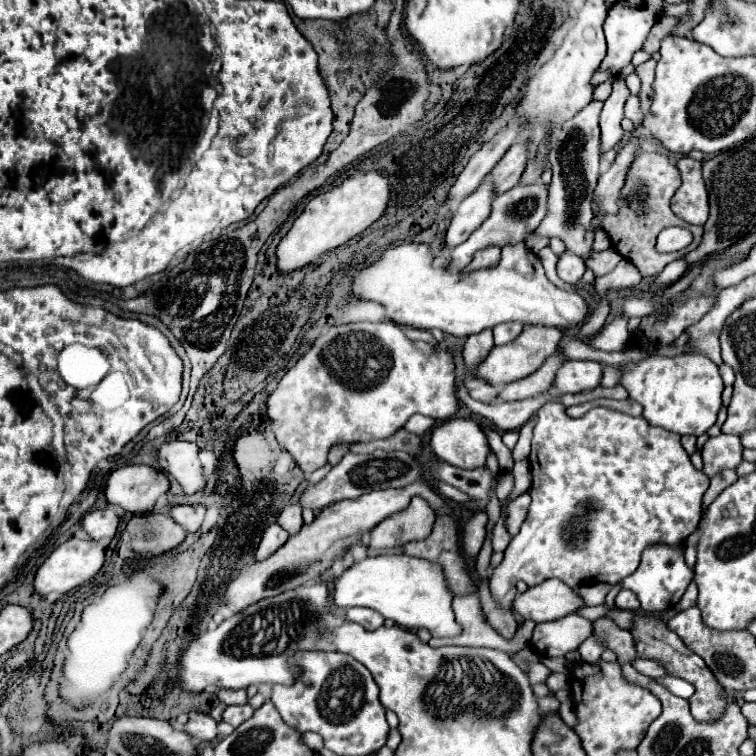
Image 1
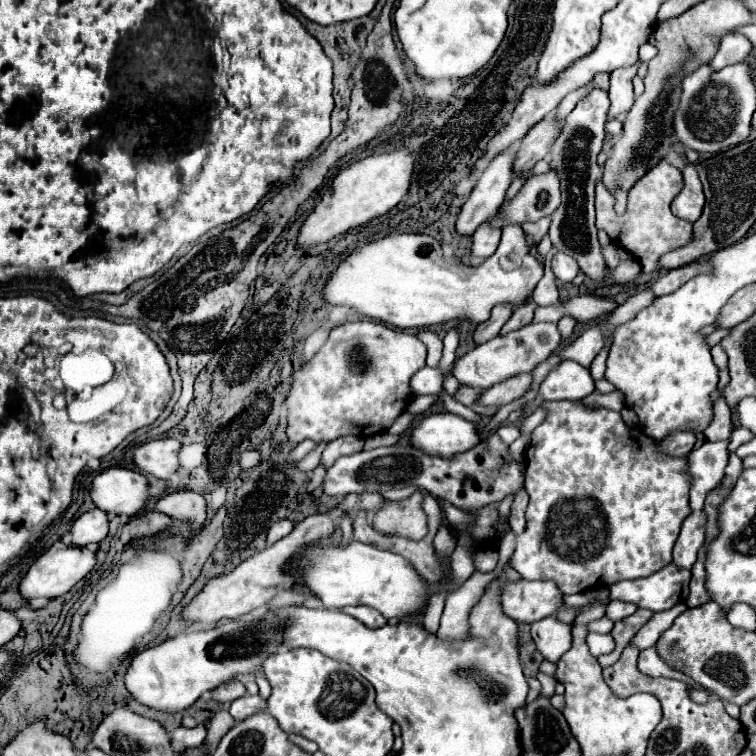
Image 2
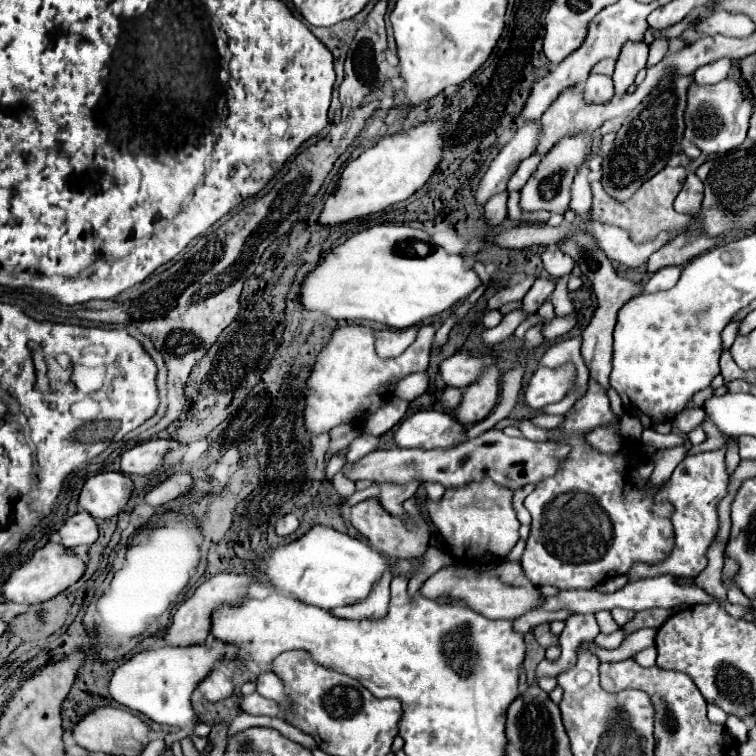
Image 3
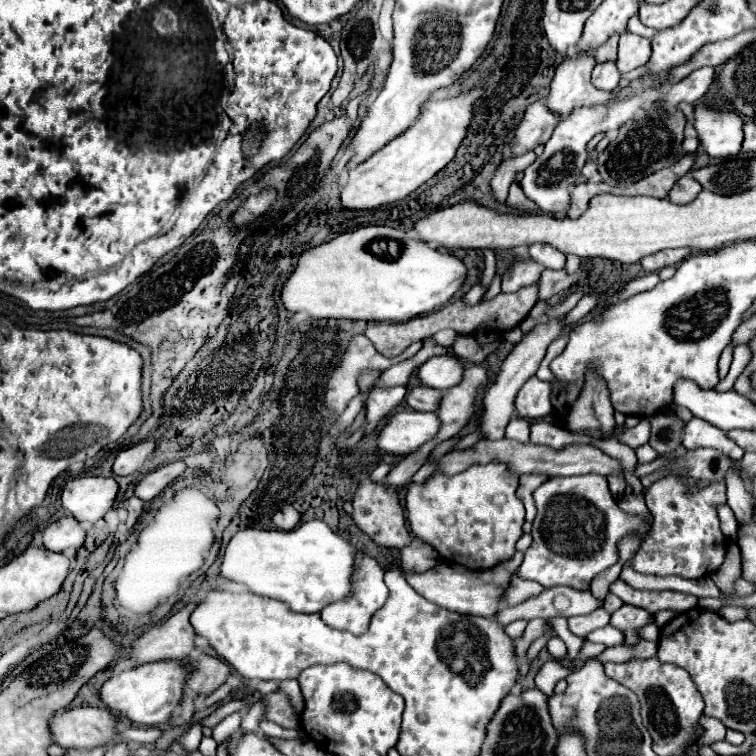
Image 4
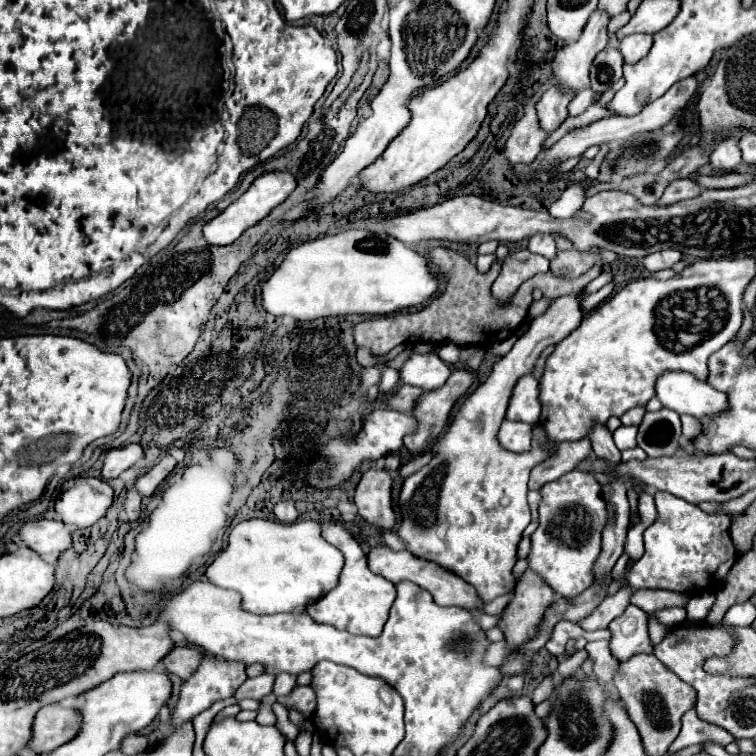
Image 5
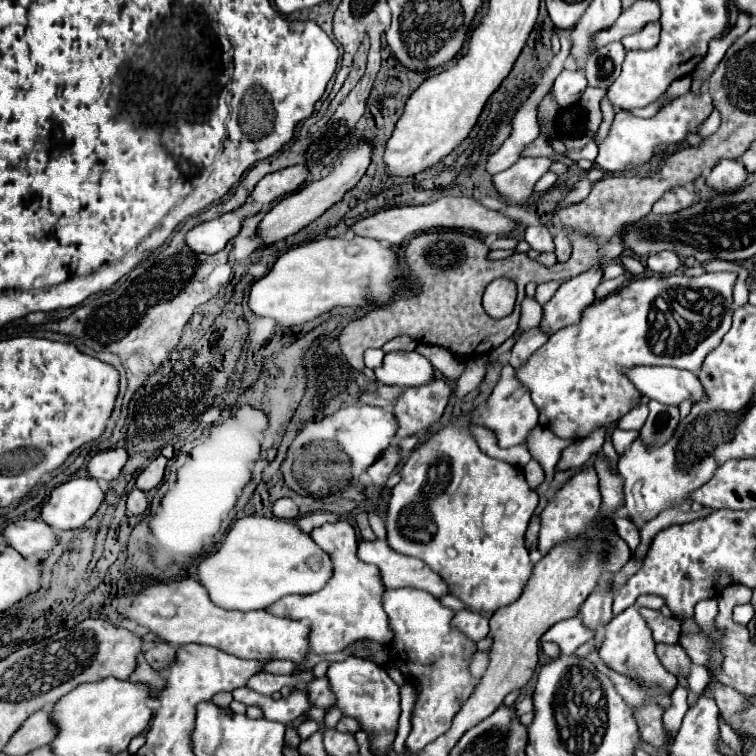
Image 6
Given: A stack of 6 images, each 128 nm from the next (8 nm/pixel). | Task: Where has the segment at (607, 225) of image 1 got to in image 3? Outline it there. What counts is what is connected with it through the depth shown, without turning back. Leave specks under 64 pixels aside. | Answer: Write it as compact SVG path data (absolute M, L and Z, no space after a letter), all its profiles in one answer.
M666 166L662 168L656 176L652 176L650 180L646 180L638 192L624 204L618 204L616 200L612 200L604 190L600 182L592 182L592 194L594 194L594 204L592 204L592 220L602 222L602 224L612 224L612 226L620 226L624 230L630 232L630 238L634 242L648 242L654 240L660 232L680 232L690 224L690 216L678 214L672 208L674 198L678 196L682 184L686 180L686 170L682 166L672 168Z

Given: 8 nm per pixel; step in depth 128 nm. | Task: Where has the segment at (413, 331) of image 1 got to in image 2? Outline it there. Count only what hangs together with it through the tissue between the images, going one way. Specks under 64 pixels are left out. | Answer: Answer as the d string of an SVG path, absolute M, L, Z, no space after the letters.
M420 330L416 336L428 346L428 366L438 366L438 360L442 358L442 340L430 330Z

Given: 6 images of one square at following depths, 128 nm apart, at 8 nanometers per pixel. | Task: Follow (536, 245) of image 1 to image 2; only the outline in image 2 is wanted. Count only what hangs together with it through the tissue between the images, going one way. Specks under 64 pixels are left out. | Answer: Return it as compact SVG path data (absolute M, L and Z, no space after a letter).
M542 218L542 220L534 222L534 224L530 224L530 222L522 224L522 230L524 230L526 236L530 238L530 242L540 244L540 240L542 240L542 238L546 236L546 232L548 232L548 224L550 224L550 218Z

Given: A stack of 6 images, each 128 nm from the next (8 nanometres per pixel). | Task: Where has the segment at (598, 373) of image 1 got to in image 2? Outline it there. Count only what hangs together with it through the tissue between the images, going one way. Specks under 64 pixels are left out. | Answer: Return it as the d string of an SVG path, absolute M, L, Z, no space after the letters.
M564 360L540 384L544 400L580 400L594 392L594 378L590 370L574 360Z

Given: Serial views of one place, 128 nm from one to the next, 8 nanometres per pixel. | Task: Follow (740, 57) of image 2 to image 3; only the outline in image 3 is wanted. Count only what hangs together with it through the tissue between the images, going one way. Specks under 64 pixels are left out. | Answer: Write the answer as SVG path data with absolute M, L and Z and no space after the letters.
M720 58L708 66L702 66L694 72L696 84L716 84L728 76L728 70L732 66L732 58Z

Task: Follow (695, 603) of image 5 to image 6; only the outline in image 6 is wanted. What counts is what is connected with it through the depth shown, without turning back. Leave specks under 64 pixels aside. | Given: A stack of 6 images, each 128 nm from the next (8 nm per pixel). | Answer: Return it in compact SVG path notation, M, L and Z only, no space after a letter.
M708 598L708 600L700 600L694 606L694 618L700 624L702 630L706 630L710 634L710 638L716 642L720 638L720 632L714 632L714 618L718 614L718 604L716 598Z

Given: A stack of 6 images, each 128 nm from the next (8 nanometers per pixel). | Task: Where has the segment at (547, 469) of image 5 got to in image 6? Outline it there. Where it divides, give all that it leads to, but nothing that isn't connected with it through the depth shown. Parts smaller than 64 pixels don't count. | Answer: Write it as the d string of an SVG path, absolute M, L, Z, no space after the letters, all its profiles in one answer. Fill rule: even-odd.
M598 428L590 436L572 442L562 452L560 462L556 464L556 470L568 470L568 468L580 468L580 466L584 466L592 458L592 454L596 454L596 452L602 450L604 432L606 432L606 428ZM530 460L524 466L524 476L526 476L526 482L528 482L528 486L532 490L536 490L544 482L544 470L542 470L542 466L536 460Z

